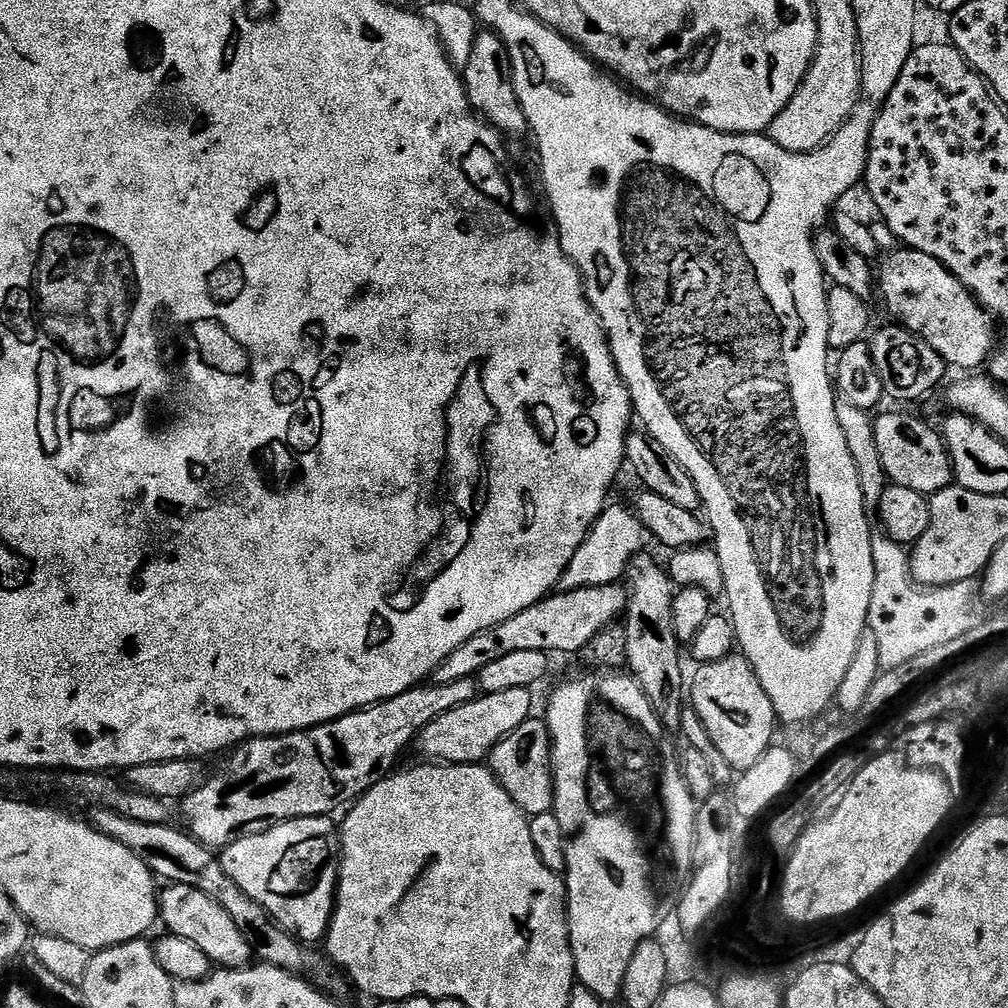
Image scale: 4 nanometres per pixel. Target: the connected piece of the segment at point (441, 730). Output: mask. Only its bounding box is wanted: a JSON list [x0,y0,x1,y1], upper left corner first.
[418,688,533,764]

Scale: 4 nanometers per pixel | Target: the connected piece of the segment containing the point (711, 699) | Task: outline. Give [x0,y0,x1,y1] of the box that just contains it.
[690,654,778,770]

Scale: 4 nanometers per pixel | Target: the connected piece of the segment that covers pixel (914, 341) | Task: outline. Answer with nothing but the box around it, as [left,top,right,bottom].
[870,326,946,400]

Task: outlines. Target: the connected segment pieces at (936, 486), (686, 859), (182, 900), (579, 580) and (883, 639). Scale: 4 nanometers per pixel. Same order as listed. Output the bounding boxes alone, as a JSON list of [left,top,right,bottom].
[[875,411,953,494],[546,670,697,1001],[158,883,253,968],[563,502,646,589],[867,534,978,671]]

